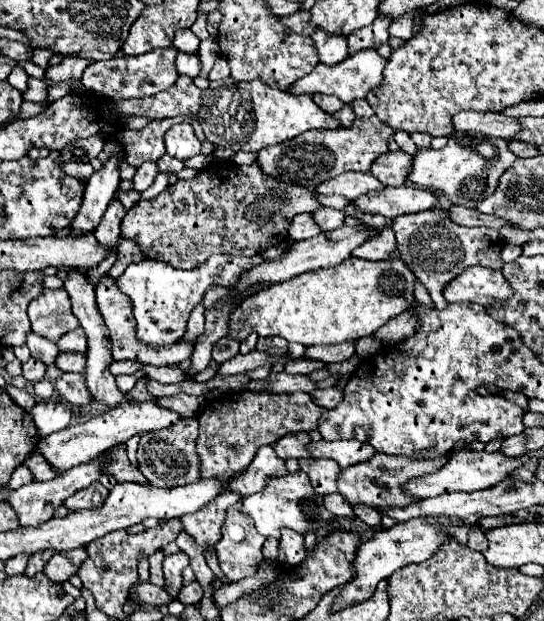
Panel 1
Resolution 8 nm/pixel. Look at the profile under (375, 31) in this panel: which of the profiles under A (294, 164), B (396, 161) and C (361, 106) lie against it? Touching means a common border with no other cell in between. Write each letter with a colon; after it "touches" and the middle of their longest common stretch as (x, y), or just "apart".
A: apart
B: apart
C: apart

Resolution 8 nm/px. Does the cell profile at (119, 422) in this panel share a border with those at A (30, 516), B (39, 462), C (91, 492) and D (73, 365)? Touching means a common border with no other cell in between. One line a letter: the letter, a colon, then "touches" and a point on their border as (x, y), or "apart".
A: touches (84, 462)
B: touches (47, 460)
C: apart
D: apart

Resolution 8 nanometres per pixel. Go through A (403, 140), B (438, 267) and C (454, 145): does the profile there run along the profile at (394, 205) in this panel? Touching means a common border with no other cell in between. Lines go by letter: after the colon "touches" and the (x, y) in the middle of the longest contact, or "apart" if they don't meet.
A: apart
B: touches (413, 213)
C: touches (420, 187)

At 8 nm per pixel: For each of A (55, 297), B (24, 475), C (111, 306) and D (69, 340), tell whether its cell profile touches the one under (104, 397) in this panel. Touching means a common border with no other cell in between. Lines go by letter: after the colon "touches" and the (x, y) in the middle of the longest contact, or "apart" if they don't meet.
A: touches (70, 306)
B: apart
C: touches (104, 321)
D: touches (85, 337)

